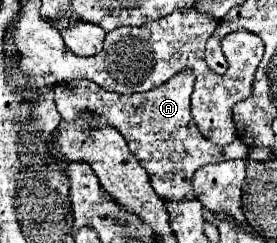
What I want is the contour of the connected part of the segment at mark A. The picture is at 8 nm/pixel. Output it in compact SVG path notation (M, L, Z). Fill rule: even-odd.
M184 70L174 78L170 78L168 82L164 82L162 86L142 94L124 96L116 92L106 92L98 84L84 78L58 84L54 88L54 94L58 112L66 122L74 122L84 112L88 112L102 118L102 122L114 126L146 168L156 194L160 198L178 202L196 198L194 190L190 188L190 176L194 176L194 172L200 166L248 156L248 146L242 144L240 140L234 140L228 146L218 146L198 132L190 112L192 90L194 90L194 74L190 70Z

